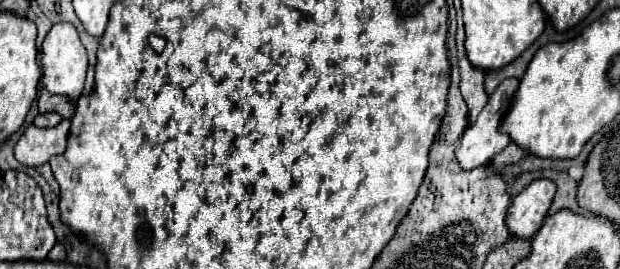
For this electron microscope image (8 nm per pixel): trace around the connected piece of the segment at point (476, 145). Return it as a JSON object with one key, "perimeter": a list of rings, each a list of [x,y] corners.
{"perimeter":[[[505,79],[505,81],[495,89],[495,93],[489,97],[489,101],[487,101],[485,109],[479,113],[477,121],[475,121],[471,127],[465,129],[465,133],[461,135],[459,145],[457,145],[457,149],[455,149],[455,155],[457,155],[457,159],[459,159],[461,169],[469,171],[469,169],[487,165],[487,163],[491,161],[491,157],[495,157],[499,151],[503,151],[503,149],[509,145],[511,139],[499,131],[499,123],[501,123],[503,113],[511,107],[511,99],[513,99],[513,95],[515,95],[515,91],[517,91],[517,85],[519,85],[519,79]]]}

